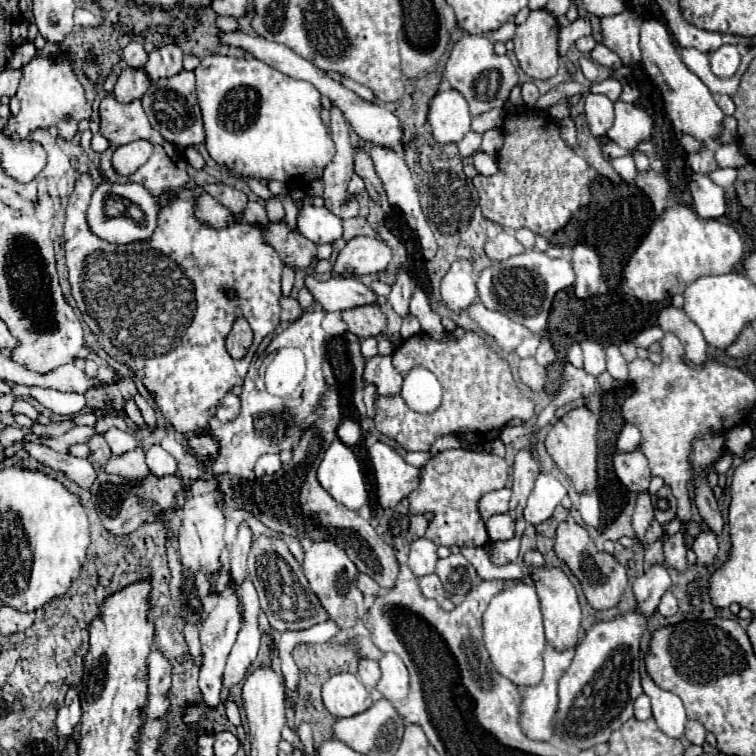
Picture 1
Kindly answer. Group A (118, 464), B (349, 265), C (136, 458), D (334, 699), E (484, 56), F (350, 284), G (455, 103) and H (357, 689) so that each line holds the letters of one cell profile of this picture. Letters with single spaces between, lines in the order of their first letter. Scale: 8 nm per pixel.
A C
B
D H
E
F
G

